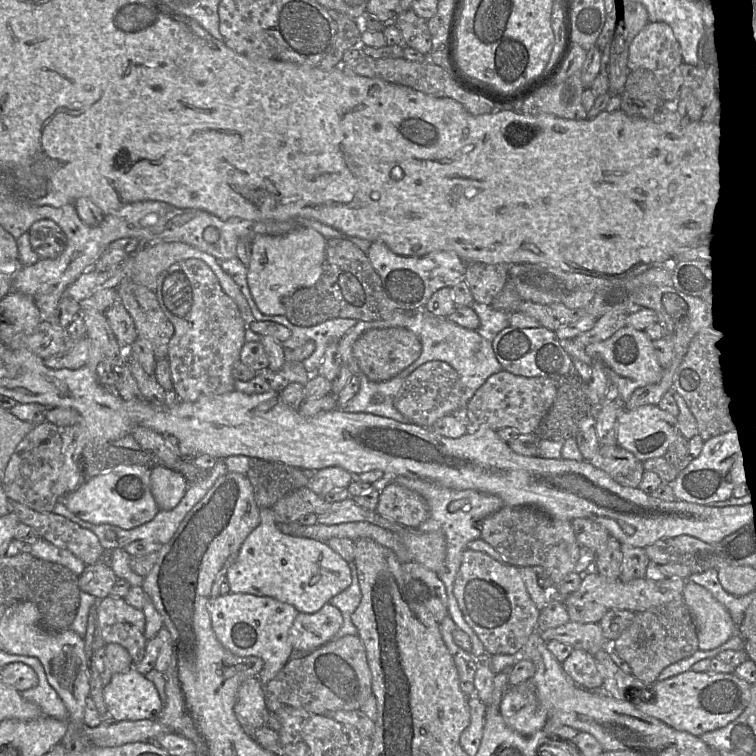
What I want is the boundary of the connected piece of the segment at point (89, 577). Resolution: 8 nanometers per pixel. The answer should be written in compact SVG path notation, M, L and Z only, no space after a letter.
M107 560L86 565L83 573L78 576L78 586L83 592L93 595L98 600L110 595L117 576Z

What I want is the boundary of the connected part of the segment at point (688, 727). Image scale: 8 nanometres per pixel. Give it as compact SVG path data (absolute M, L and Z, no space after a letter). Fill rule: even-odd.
M686 671L664 681L656 681L653 695L648 701L637 704L643 714L659 719L670 727L700 737L702 734L727 726L736 720L748 707L751 699L751 685L734 674Z

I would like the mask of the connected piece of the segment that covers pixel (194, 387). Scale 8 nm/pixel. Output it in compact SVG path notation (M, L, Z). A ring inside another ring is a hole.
M196 258L176 262L159 275L155 295L174 328L168 359L174 390L180 401L192 402L203 395L234 391L232 368L239 361L249 327L210 267Z

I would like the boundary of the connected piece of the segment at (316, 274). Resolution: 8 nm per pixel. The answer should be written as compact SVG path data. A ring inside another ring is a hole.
M299 227L285 235L257 235L251 241L247 282L258 309L269 316L285 314L283 299L301 288L313 286L321 277L327 240L310 227Z

